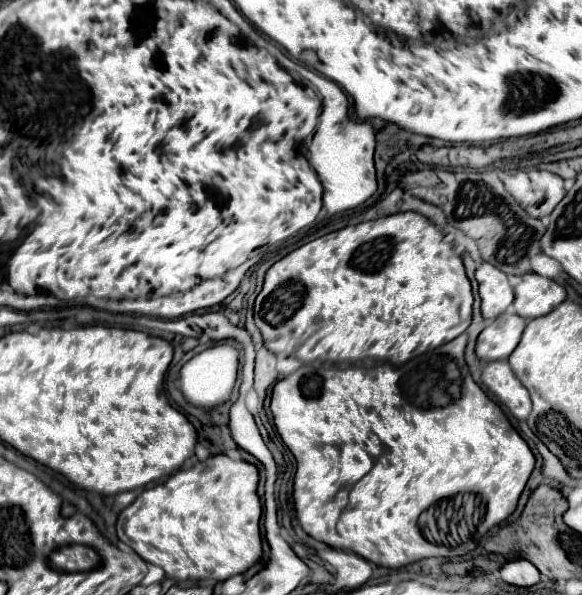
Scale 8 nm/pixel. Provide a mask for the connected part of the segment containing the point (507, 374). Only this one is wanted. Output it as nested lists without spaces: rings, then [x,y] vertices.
[[[507,361],[487,363],[481,375],[483,385],[513,413],[515,419],[527,419],[531,413],[531,397],[515,377]]]

